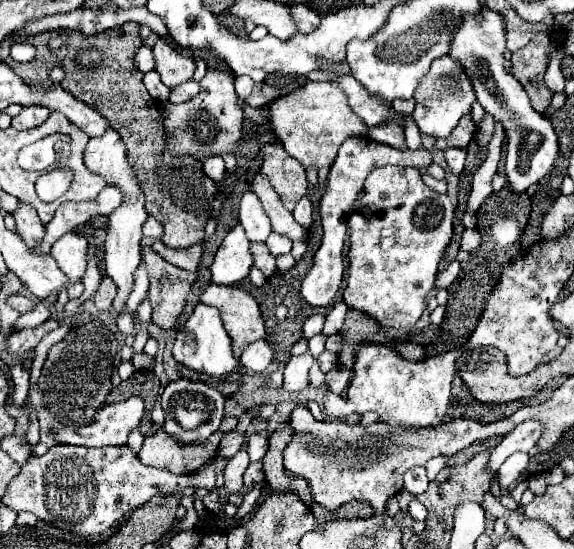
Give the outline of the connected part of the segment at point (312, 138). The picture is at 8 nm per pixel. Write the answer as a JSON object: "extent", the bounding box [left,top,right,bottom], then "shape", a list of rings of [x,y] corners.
{"extent":[268,81,366,169],"shape":[[[330,81],[306,83],[294,93],[278,97],[268,105],[268,113],[276,137],[280,139],[284,149],[304,165],[304,169],[320,169],[324,165],[332,165],[342,141],[358,135],[364,137],[366,131],[362,119],[356,117],[354,111],[348,107],[344,93]]]}

